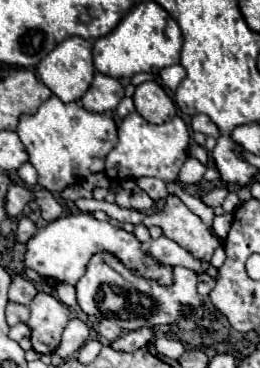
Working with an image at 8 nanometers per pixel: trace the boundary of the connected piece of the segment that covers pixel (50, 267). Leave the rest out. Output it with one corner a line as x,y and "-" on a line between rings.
77,213
77,215
59,217
51,223
47,223
45,227
41,227
27,241
27,253
25,253
23,263
25,263
27,269
35,269
45,279
51,277
57,283
75,285
83,277
91,255
99,253
99,251
109,251
109,253
117,255
135,273
139,273
143,277
149,277
149,279
155,279
155,281
161,281
163,285
169,285
171,267
165,267
165,265
157,263
151,255
143,253
139,249
139,245
141,243
135,239
133,233
125,233
123,229
113,227
107,221
97,221
89,213

